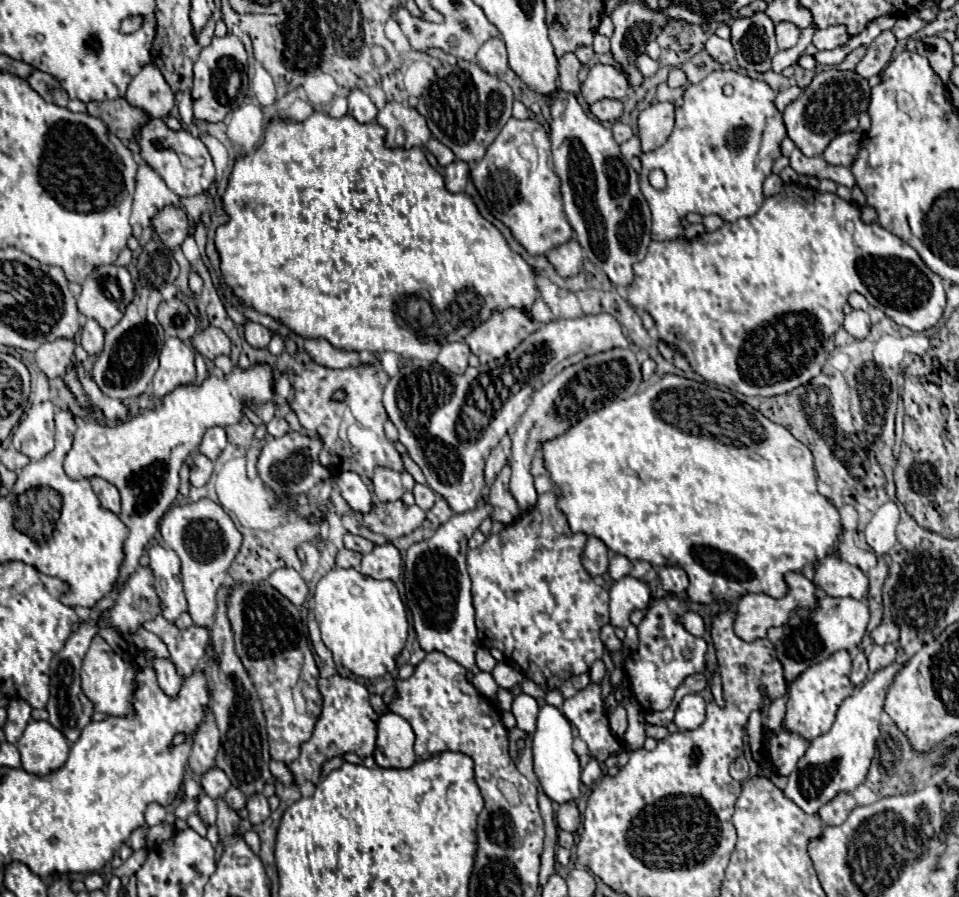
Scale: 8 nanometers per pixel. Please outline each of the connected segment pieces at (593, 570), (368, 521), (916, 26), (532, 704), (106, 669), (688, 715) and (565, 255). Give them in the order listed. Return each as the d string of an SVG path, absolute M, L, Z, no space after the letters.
M590 536L582 554L582 564L590 576L602 576L608 570L608 548L596 536Z
M376 496L372 500L372 510L368 514L360 514L360 512L352 512L352 514L358 518L362 526L386 536L390 542L400 536L412 534L426 518L426 512L416 504L404 506L402 500L384 504Z
M914 14L903 15L897 18L896 24L894 24L894 28L890 28L890 32L898 40L904 40L904 38L910 38L912 34L916 34L918 30L922 30L927 24Z
M520 694L514 698L514 704L512 704L512 714L516 718L516 726L520 730L524 730L528 736L534 732L536 728L536 716L538 716L538 702L528 696L528 694Z
M96 634L90 650L86 652L84 664L82 664L82 692L88 696L88 700L94 704L96 712L102 714L110 714L110 716L124 716L130 712L130 694L134 684L134 676L136 676L136 666L132 662L126 662L124 658L120 658L110 646L108 642Z
M688 694L682 698L682 702L676 708L676 716L674 716L674 724L680 730L694 730L698 728L704 718L706 718L706 702L702 700L702 696L698 694Z
M576 240L550 250L546 258L556 268L558 276L578 276L582 270L582 248Z

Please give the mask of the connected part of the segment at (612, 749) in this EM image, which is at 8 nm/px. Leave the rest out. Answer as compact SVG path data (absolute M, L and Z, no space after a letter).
M590 684L562 706L564 716L578 730L578 736L588 744L590 754L604 762L610 754L620 752L620 742L612 736L608 714L600 696L600 684Z

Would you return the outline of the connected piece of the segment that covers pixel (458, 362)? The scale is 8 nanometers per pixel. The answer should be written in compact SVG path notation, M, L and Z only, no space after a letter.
M452 342L442 348L438 356L438 364L452 374L460 374L468 368L468 356L470 356L470 348L464 342Z

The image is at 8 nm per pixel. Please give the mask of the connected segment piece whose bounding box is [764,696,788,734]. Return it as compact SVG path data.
M784 696L784 698L780 698L780 700L774 700L774 702L770 704L770 708L768 708L768 716L766 716L764 720L766 720L766 728L768 728L768 732L772 732L772 734L776 734L778 728L782 726L784 704L786 704L786 700L788 700L788 696Z

